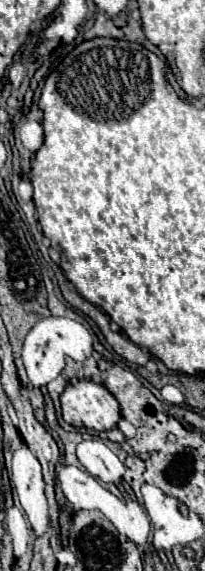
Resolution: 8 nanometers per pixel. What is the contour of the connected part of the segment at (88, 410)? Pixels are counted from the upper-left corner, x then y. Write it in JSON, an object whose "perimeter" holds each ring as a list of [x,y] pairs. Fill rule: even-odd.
{"perimeter":[[[78,381],[60,395],[62,417],[72,427],[110,431],[120,421],[120,405],[114,395],[94,381]]]}

